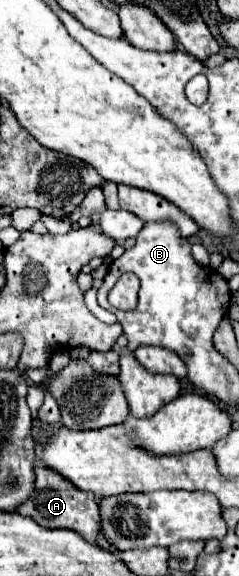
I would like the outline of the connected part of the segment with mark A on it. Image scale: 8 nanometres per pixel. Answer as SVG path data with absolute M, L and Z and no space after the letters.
M37 466L37 480L35 480L35 494L19 506L17 510L21 516L31 516L43 528L67 528L81 534L87 542L97 544L99 538L99 510L93 494L85 494L83 490L73 488L71 482L61 478L57 472L47 470L45 466Z

